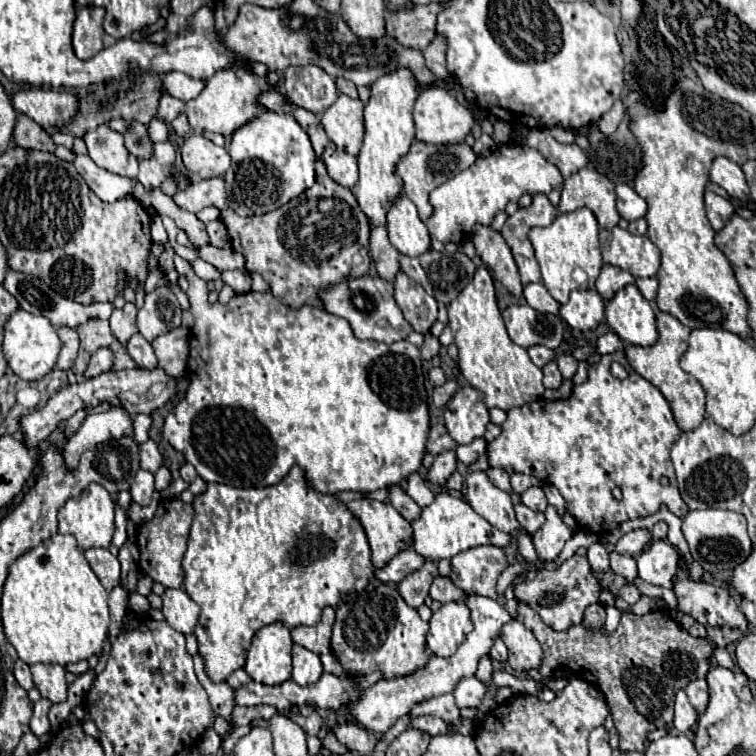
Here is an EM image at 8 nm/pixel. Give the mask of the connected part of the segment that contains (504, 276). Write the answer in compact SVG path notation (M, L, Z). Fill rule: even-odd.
M476 224L472 228L472 242L476 246L476 252L480 260L486 264L486 268L494 274L498 282L516 298L522 300L522 282L518 276L516 262L512 258L512 252L508 244L504 242L500 232L494 232L490 226Z

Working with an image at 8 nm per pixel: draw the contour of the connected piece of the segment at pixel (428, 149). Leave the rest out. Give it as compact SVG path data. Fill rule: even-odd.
M414 142L412 144L410 152L400 160L396 172L404 180L404 194L416 204L422 220L428 220L434 212L434 208L428 200L428 194L436 186L446 182L450 176L462 172L462 168L468 168L470 164L474 164L474 160L476 160L476 154L466 144L450 144L450 146L434 146L434 144L426 144L426 142Z

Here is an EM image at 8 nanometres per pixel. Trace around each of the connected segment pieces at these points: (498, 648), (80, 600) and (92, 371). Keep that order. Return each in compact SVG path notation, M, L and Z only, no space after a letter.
M502 640L494 642L494 646L490 650L490 658L498 660L498 662L506 662L508 660L508 648L506 648L506 644Z
M54 534L10 566L2 594L8 642L26 664L72 664L100 656L108 636L108 592L78 548L74 536Z
M102 348L90 358L90 364L86 368L86 376L98 376L110 368L112 368L112 352L108 348Z

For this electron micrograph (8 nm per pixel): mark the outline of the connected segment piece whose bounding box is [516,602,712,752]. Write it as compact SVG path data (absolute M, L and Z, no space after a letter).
M600 603L590 604L584 610L583 621L570 628L568 632L556 632L550 626L546 626L542 622L542 618L528 606L528 604L518 604L516 612L518 612L518 620L530 628L534 632L534 636L538 638L538 642L542 644L544 650L544 660L542 660L542 668L540 674L548 674L556 668L566 668L570 672L574 672L578 678L586 680L588 684L594 684L602 690L606 704L612 712L614 718L614 728L620 734L620 750L636 750L636 752L644 752L644 742L646 736L650 732L654 732L658 728L658 724L662 728L672 724L672 708L674 708L674 694L676 694L676 686L680 688L682 682L690 682L696 678L706 676L708 668L710 668L710 654L712 654L712 646L708 644L708 640L704 638L694 638L690 636L686 630L682 630L678 626L676 620L672 620L666 612L662 610L652 610L648 614L624 614L620 618L620 624L614 632L606 634L602 632L602 626L599 622Z

